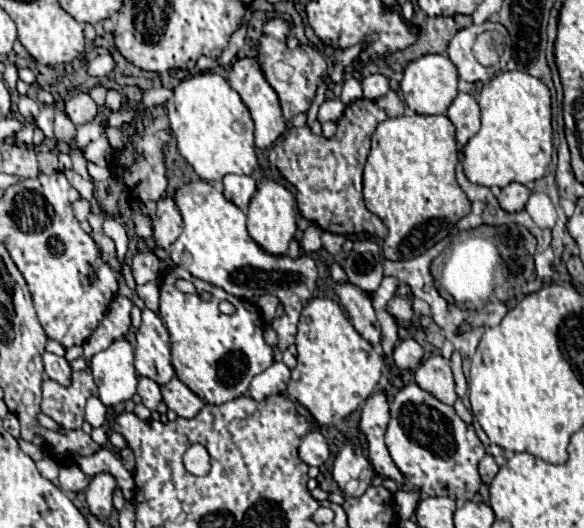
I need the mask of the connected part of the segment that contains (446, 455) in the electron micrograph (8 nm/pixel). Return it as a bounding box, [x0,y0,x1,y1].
[385,384,485,500]

